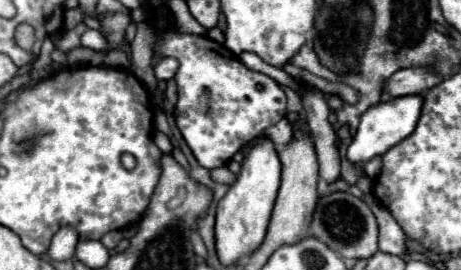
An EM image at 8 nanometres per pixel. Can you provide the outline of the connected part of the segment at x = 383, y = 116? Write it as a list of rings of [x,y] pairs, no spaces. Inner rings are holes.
[[[413,94],[413,96],[399,96],[399,98],[391,98],[389,102],[381,102],[371,106],[363,116],[361,116],[361,124],[359,130],[349,146],[349,160],[357,166],[363,166],[367,160],[371,160],[373,156],[381,156],[385,154],[391,146],[395,146],[397,142],[401,142],[403,138],[407,138],[415,126],[417,120],[421,116],[421,108],[423,108],[423,96],[421,94]]]

